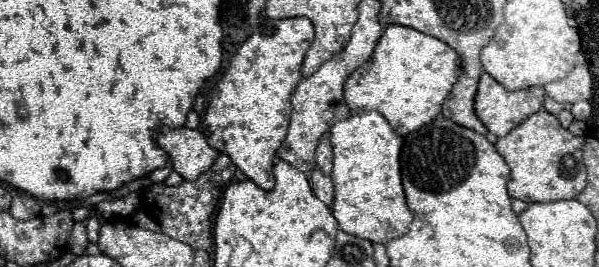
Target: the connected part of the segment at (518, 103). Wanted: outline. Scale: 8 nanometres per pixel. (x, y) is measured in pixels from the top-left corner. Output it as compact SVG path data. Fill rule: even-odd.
M481 73L475 93L475 115L491 133L503 137L517 123L535 113L541 101L543 87L507 91L489 73Z

